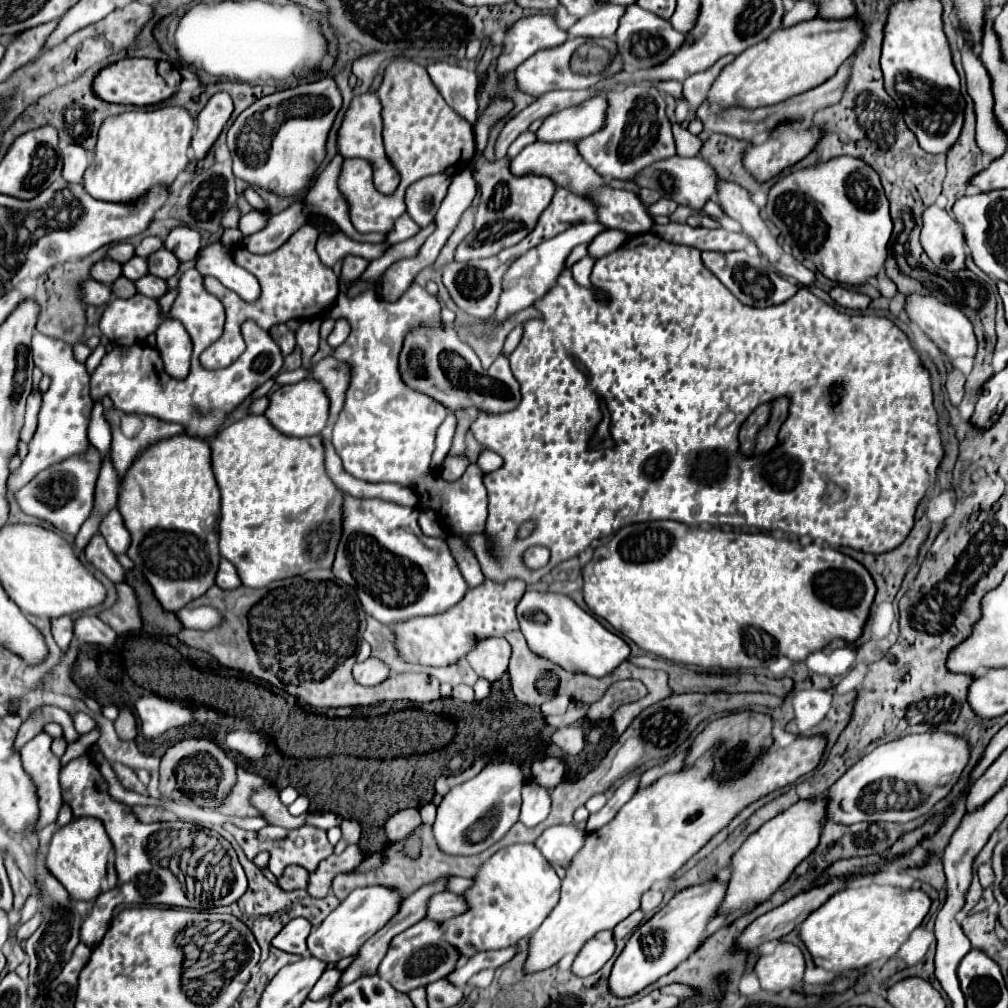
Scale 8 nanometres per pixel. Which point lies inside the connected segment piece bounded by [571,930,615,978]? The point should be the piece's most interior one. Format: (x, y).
(600, 948)

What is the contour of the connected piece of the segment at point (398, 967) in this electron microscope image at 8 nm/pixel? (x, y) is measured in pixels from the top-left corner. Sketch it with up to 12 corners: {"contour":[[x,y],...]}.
{"contour":[[439,922],[391,940],[377,976],[399,992],[445,978],[459,952]]}

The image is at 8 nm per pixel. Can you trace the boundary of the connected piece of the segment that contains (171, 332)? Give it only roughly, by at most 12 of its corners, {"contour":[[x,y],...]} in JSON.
{"contour":[[181,322],[157,330],[165,370],[183,378],[191,364],[191,336]]}

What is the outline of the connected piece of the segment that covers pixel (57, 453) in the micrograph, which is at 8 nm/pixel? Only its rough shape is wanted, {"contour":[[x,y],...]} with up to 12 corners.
{"contour":[[33,332],[35,366],[51,376],[15,492],[55,460],[87,448],[93,410],[73,348]]}

